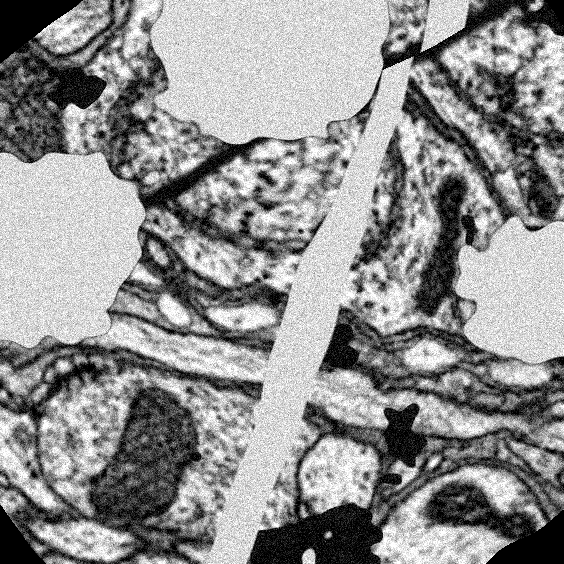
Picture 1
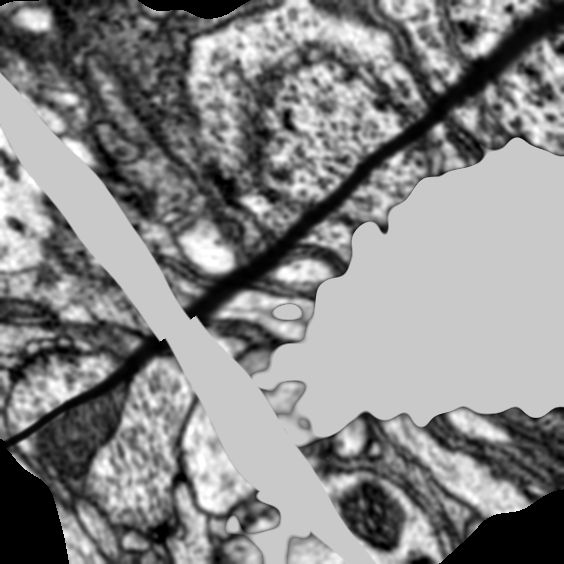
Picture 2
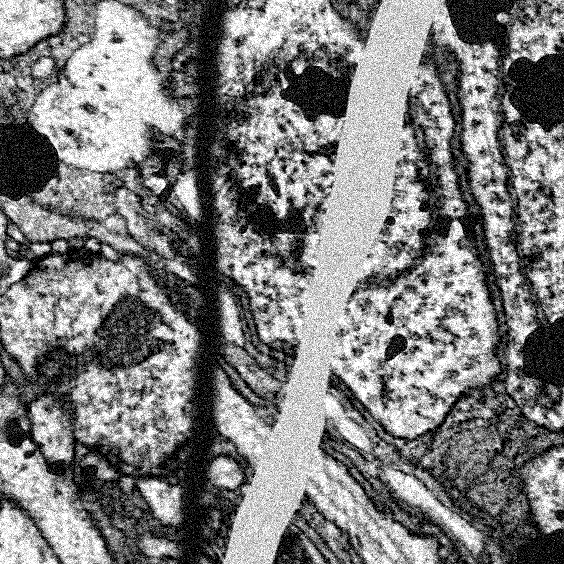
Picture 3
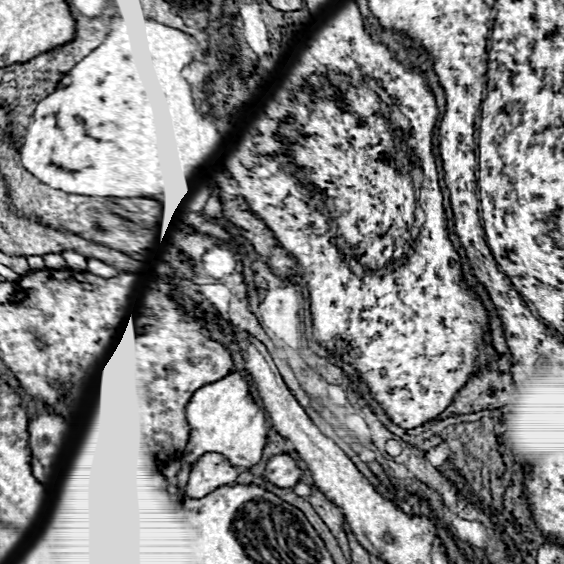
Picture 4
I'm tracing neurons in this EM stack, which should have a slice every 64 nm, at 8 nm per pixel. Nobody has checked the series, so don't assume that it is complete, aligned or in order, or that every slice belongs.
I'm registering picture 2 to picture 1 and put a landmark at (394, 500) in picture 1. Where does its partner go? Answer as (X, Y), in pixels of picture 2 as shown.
(330, 469)

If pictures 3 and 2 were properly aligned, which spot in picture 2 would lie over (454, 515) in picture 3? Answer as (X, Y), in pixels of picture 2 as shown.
(509, 431)

